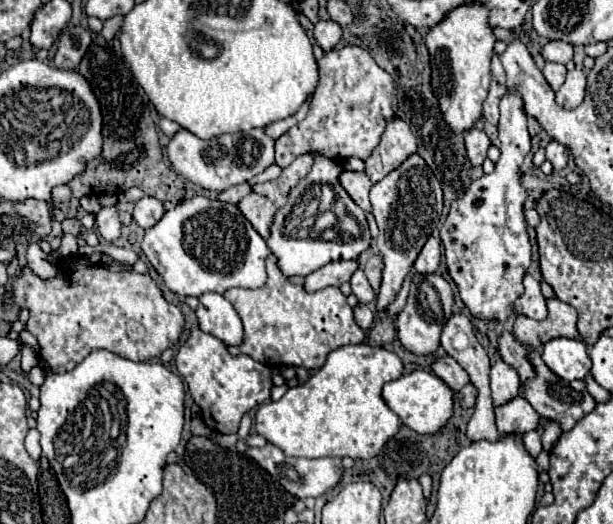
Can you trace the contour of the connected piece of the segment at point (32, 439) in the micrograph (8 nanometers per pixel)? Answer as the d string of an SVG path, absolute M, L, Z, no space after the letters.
M30 429L28 431L28 435L26 435L26 441L24 441L24 445L26 445L26 451L38 461L40 459L40 443L38 443L38 439L40 439L40 433L36 431L36 429Z

